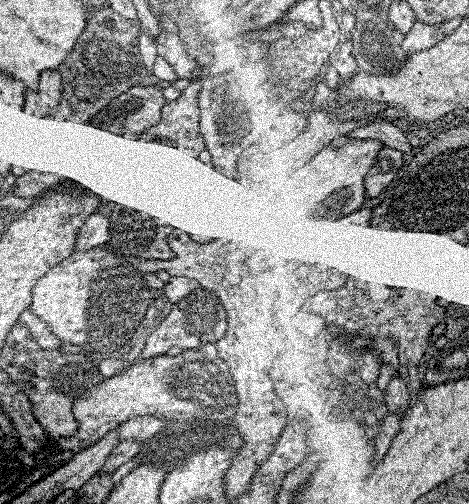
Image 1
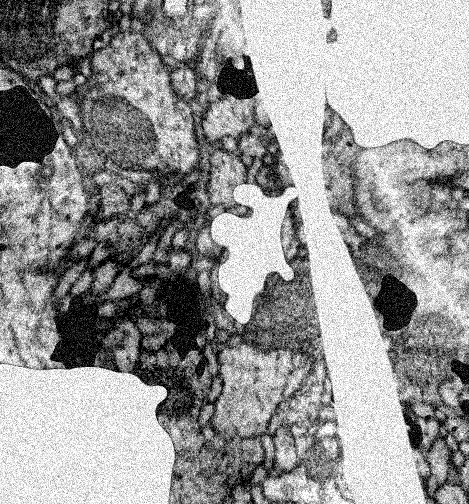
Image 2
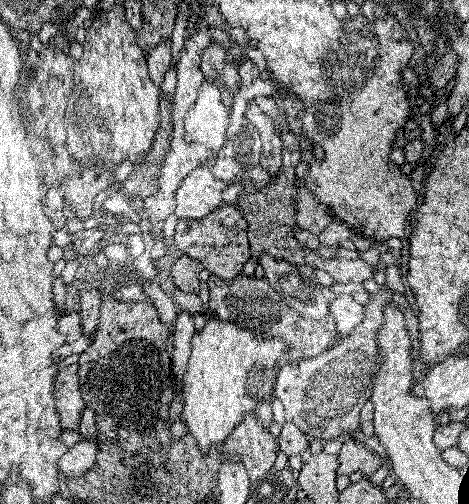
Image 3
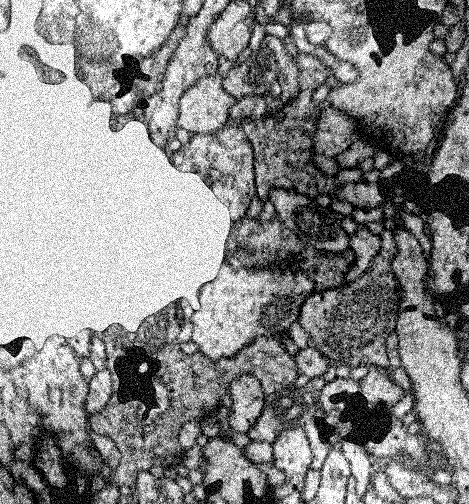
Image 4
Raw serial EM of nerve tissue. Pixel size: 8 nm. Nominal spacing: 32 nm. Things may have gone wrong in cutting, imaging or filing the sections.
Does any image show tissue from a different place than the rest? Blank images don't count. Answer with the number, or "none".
1

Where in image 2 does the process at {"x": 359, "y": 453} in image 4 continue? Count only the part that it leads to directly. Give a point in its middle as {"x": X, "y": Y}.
{"x": 427, "y": 430}

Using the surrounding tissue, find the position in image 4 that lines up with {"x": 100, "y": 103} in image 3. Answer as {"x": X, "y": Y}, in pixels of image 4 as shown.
{"x": 109, "y": 20}

